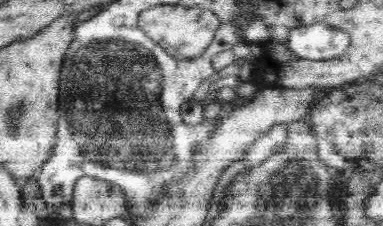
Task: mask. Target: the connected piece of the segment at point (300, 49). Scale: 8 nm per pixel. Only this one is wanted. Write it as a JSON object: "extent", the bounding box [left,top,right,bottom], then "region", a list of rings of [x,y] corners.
{"extent":[288,23,349,61],"region":[[[320,23],[294,28],[288,35],[288,49],[299,58],[312,61],[332,60],[349,46],[349,35]]]}

